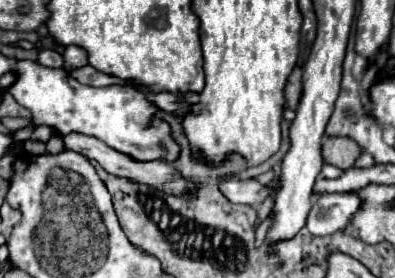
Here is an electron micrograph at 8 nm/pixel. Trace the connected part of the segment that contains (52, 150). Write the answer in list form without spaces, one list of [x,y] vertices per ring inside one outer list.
[[[53,130],[51,138],[49,138],[49,142],[47,142],[47,152],[49,152],[49,154],[57,154],[57,152],[63,152],[63,150],[65,150],[63,136],[61,136],[57,130]]]

